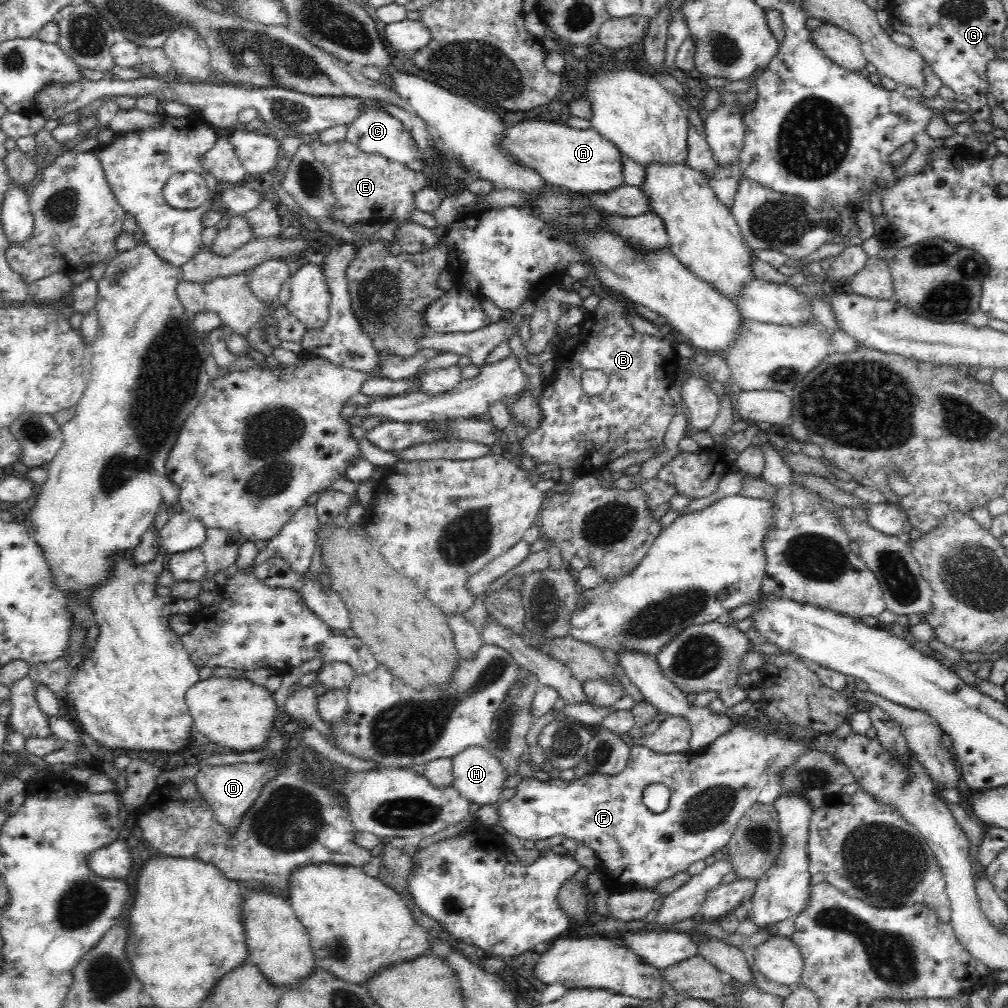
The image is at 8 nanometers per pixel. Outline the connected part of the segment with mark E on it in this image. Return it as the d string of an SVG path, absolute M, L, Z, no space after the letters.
M315 137L307 140L312 154L326 166L332 176L332 191L336 197L334 217L344 224L359 225L373 222L383 223L390 218L397 218L398 225L410 221L408 212L413 208L413 194L429 184L423 171L408 170L402 164L385 160L383 156L362 152L356 146L338 142L322 146Z

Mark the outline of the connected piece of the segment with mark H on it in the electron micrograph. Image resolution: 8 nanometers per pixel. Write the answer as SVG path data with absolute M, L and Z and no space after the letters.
M469 746L451 758L452 785L474 807L500 802L505 774L486 746Z

